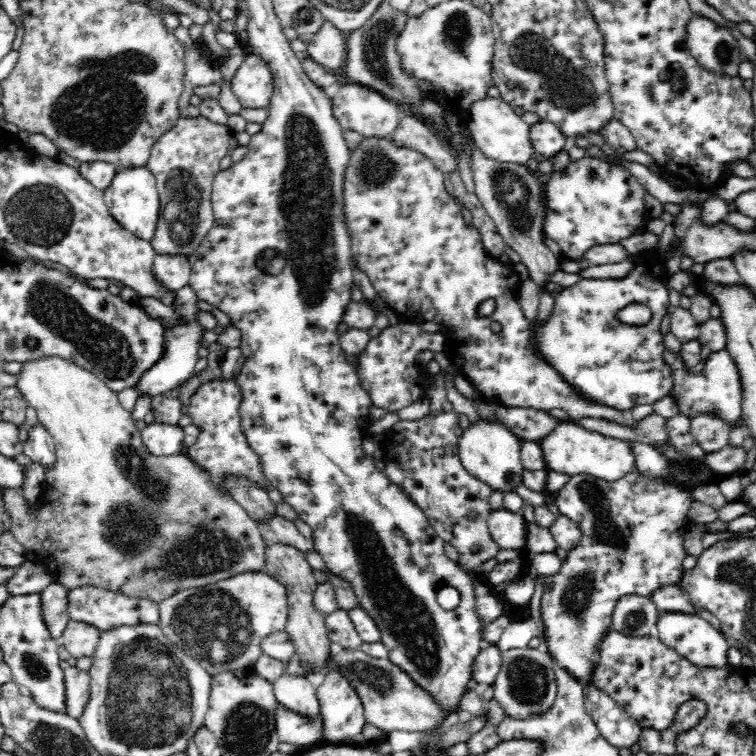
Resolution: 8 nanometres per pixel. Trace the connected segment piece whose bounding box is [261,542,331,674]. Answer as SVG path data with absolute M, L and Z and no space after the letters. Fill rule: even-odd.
M266 542L265 563L261 570L275 578L286 589L288 614L285 632L288 632L292 639L295 652L298 653L301 662L308 665L310 672L326 674L323 670L323 662L330 653L331 640L325 617L313 605L313 594L318 584L312 575L313 568L305 559L305 553L290 544Z

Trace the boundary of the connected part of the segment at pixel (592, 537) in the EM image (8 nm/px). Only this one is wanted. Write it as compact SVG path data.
M636 468L626 474L621 480L615 482L607 482L600 478L592 477L591 474L576 474L576 477L572 477L564 488L558 493L553 494L554 502L558 506L558 510L562 515L567 516L570 520L576 522L580 530L582 531L582 538L580 538L580 544L577 544L576 548L570 550L567 559L561 564L560 570L552 576L542 576L543 578L543 595L539 604L539 617L542 621L542 627L544 627L544 635L542 640L543 647L549 655L549 661L555 662L559 668L565 670L568 674L571 674L572 678L586 684L592 684L597 686L594 682L594 672L596 672L596 662L600 658L600 648L602 648L602 642L604 638L609 634L613 621L612 614L616 608L616 602L618 602L623 596L638 595L644 597L650 597L654 590L659 589L667 584L679 584L681 582L684 571L682 569L682 560L686 558L687 553L684 551L684 534L688 532L691 525L688 519L688 509L690 505L694 503L691 498L691 494L688 491L680 487L676 487L670 483L660 483L658 481L648 481L646 477L640 477Z

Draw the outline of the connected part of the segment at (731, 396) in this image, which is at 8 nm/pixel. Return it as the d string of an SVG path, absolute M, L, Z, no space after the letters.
M727 350L712 353L706 361L706 368L701 374L688 375L682 369L675 371L675 384L670 396L674 397L682 415L690 418L710 412L720 416L734 428L742 418L743 385L738 365Z

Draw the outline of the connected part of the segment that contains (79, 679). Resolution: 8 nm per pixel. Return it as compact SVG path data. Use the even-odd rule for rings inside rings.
M76 666L67 668L63 673L65 682L63 712L78 720L88 706L91 678L88 672Z

